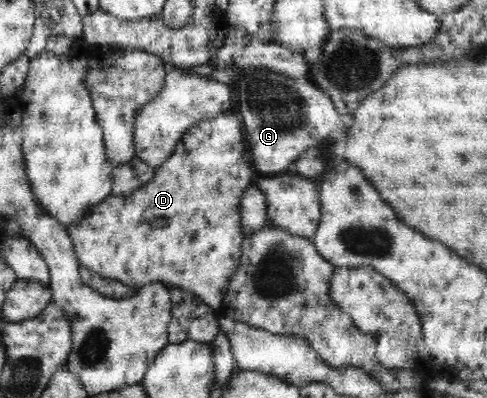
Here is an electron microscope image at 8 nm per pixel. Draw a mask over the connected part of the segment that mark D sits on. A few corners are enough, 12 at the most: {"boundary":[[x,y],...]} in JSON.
{"boundary":[[238,114],[68,225],[79,266],[220,313],[256,182]]}

